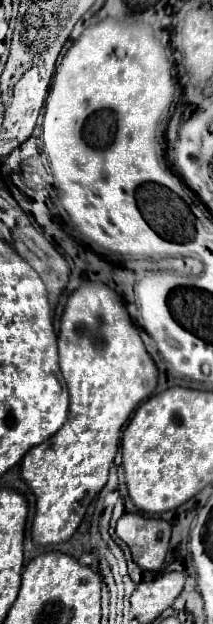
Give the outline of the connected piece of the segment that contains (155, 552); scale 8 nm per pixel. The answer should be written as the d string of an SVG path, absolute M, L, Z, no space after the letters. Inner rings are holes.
M123 514L115 526L117 536L129 546L133 560L143 570L159 570L169 550L171 526L165 520L143 518L139 514Z

